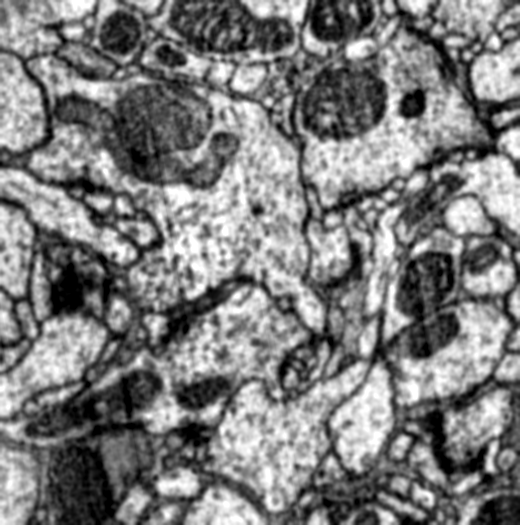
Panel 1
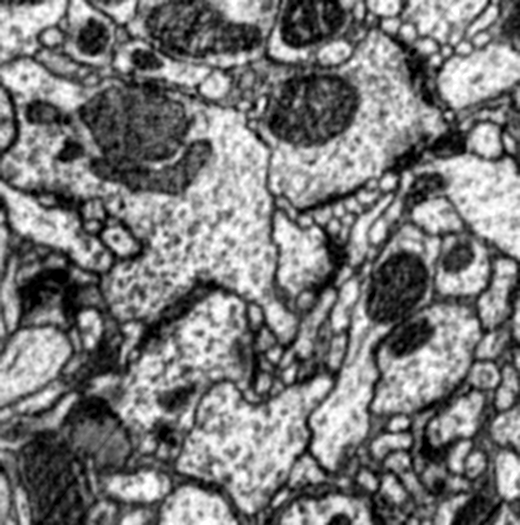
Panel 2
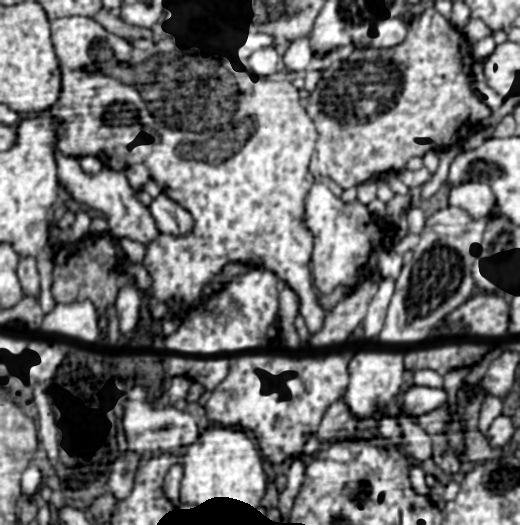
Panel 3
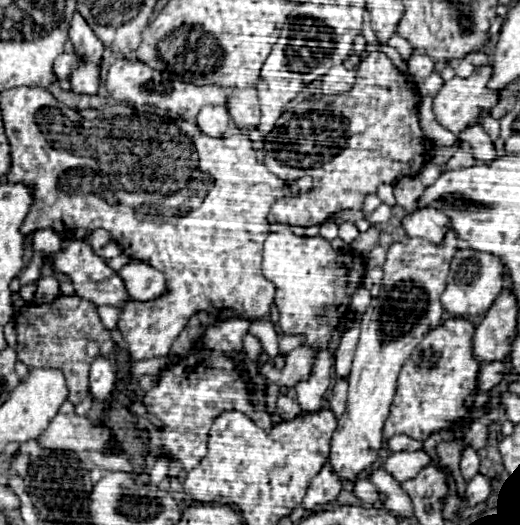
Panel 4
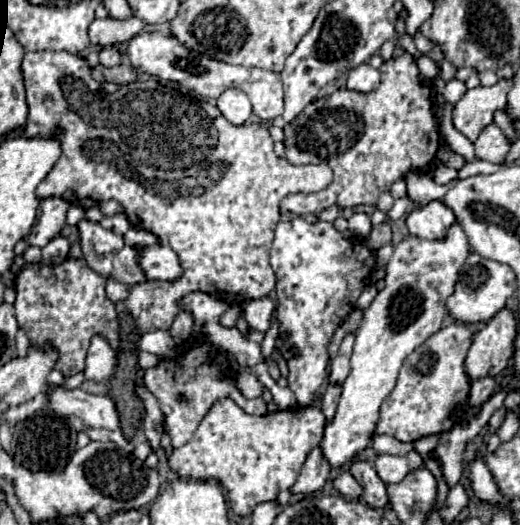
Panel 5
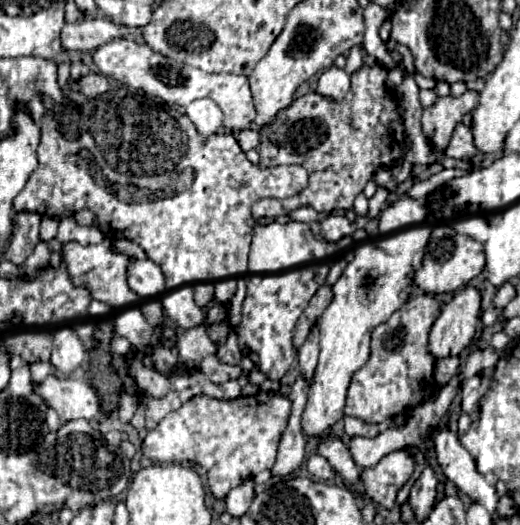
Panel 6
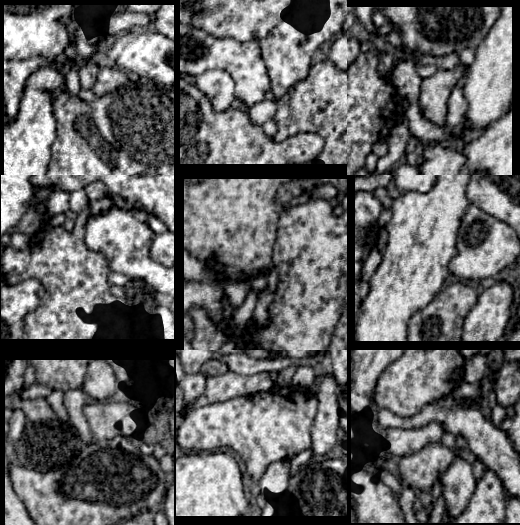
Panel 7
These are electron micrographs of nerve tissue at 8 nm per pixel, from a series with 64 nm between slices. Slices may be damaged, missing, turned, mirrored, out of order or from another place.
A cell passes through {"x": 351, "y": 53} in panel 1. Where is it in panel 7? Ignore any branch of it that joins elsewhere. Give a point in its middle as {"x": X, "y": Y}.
{"x": 346, "y": 52}

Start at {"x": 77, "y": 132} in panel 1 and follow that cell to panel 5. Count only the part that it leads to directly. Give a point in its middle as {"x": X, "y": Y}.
{"x": 166, "y": 180}

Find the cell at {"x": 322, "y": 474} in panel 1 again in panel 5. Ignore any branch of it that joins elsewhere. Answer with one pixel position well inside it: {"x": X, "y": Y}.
{"x": 314, "y": 476}

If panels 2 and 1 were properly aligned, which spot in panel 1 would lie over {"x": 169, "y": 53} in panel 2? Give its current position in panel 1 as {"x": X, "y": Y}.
{"x": 198, "y": 48}

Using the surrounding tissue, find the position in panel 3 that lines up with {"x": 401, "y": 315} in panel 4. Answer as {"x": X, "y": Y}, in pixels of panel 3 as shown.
{"x": 433, "y": 284}

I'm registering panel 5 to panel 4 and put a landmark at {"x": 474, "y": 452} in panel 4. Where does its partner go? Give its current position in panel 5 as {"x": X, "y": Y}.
{"x": 462, "y": 460}

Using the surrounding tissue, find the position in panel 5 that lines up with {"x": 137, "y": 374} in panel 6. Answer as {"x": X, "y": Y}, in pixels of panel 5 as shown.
{"x": 167, "y": 390}

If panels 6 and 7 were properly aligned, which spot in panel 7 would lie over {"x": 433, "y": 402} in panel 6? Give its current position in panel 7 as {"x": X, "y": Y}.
{"x": 467, "y": 393}

